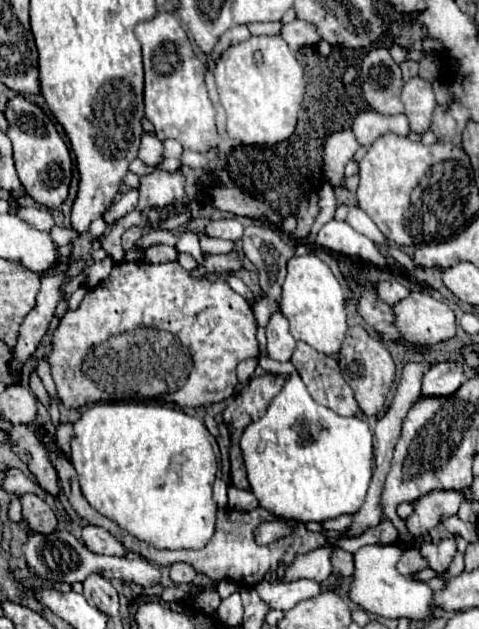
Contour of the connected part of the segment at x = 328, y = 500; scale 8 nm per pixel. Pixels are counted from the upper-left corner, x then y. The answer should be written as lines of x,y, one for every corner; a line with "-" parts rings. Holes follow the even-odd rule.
290,375
282,387
282,391
272,399
266,415
256,423
248,425
242,439
240,449
244,455
246,477
250,483
250,491
258,499
260,507
270,511
278,519
300,521
300,523
324,523
328,519
336,519
346,513
356,513
370,487
374,455
372,455
372,431
362,417
342,417
328,407
316,403
302,383
300,375
-
262,429
270,429
276,433
276,445
262,445

